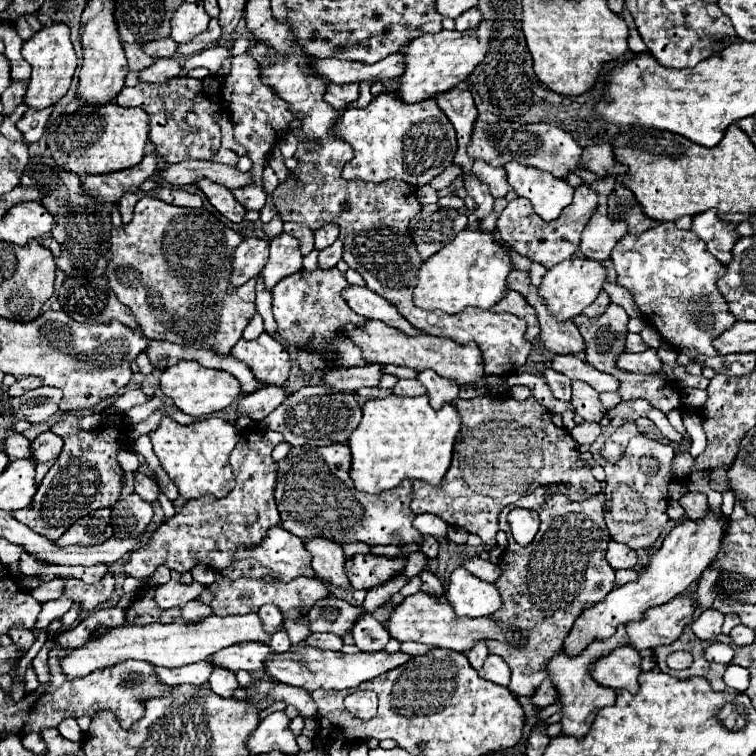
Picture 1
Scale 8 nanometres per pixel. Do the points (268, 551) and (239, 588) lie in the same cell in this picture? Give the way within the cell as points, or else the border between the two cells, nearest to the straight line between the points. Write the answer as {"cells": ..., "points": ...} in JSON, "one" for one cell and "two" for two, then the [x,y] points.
{"cells":"two","points":[[222,576],[233,580],[240,577],[261,579],[262,577],[270,576],[285,582],[290,582],[299,576],[315,578]]}

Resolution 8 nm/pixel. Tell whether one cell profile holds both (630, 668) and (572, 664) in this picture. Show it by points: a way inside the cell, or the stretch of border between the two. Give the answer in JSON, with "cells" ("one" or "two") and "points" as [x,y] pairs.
{"cells":"two","points":[[617,692],[615,689],[600,685],[592,677],[592,665],[602,657],[610,655],[616,649],[629,644]]}

